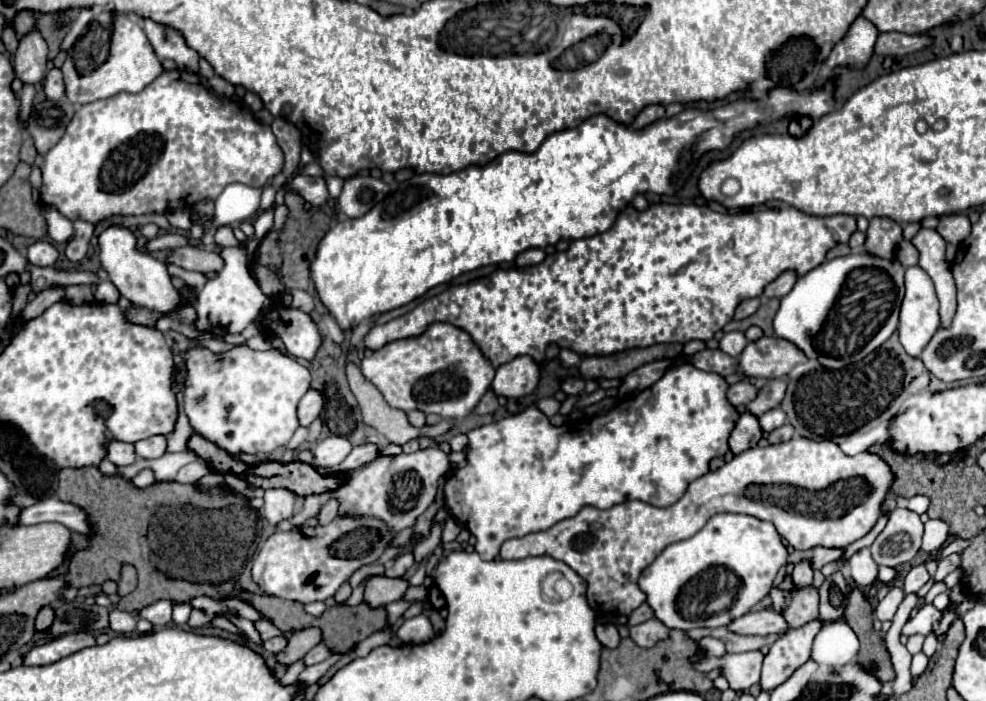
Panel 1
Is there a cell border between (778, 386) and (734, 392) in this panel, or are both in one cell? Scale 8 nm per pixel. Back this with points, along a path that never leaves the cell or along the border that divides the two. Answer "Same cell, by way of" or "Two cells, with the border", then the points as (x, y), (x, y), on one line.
Two cells, with the border (746, 407), (746, 405), (749, 405), (749, 402), (752, 402), (757, 397), (757, 394), (760, 390), (759, 387)

